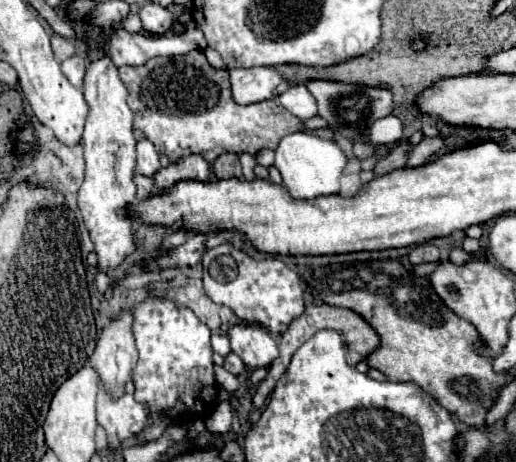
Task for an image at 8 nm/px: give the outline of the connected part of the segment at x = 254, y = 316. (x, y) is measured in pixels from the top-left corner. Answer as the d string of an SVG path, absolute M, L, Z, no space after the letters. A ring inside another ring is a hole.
M224 243L224 245L204 253L202 265L204 265L204 291L208 293L208 297L214 303L228 305L244 321L260 323L272 335L284 333L288 329L288 325L304 313L304 297L302 297L302 289L300 289L300 283L298 283L298 275L278 259L268 257L268 259L262 259L262 261L254 261L244 251L236 249L232 243ZM224 253L228 253L236 259L238 277L234 281L228 281L228 283L218 283L210 277L208 267L210 267L210 261L214 257L224 255Z

